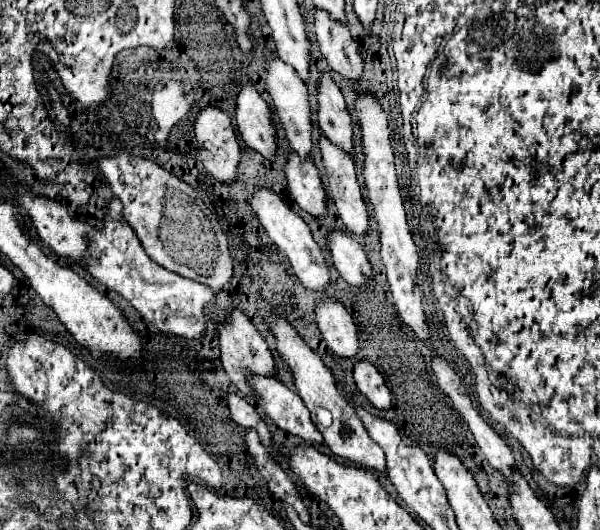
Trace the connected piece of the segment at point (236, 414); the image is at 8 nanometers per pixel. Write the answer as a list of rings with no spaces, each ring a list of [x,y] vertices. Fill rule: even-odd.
[[[227,394],[227,406],[229,406],[229,412],[231,412],[231,418],[241,424],[243,428],[257,428],[263,424],[259,412],[247,402],[243,400],[241,396],[237,394]]]

